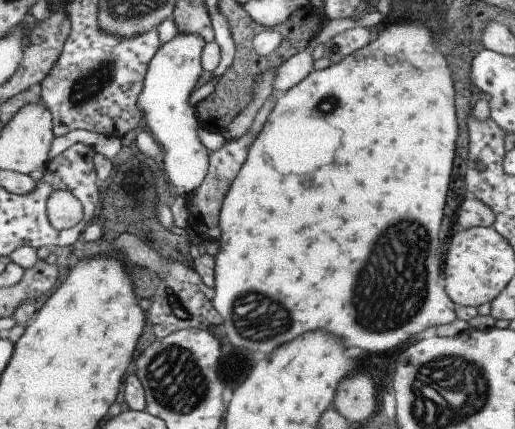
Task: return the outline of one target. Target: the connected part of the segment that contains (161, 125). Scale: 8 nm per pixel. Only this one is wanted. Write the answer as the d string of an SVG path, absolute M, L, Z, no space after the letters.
M178 34L170 42L164 44L160 49L160 53L153 58L144 81L144 90L141 92L140 101L137 102L139 110L143 112L146 126L159 142L163 153L160 160L165 162L165 168L167 168L167 174L169 174L169 182L179 190L179 196L183 194L187 198L200 189L201 184L208 177L212 157L208 147L201 140L201 127L196 116L195 106L189 103L189 97L195 90L195 84L199 82L199 78L201 78L201 74L204 71L202 55L206 44L205 40L201 36L197 36L197 34Z

